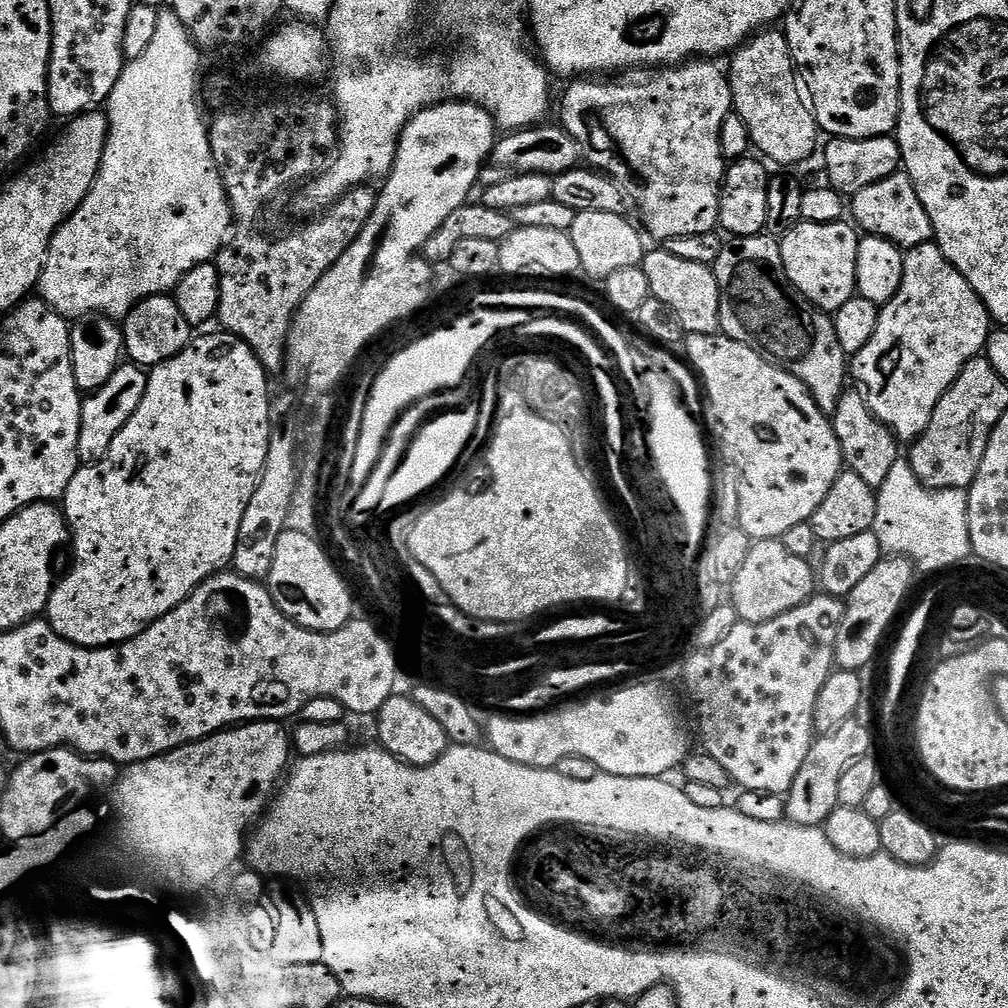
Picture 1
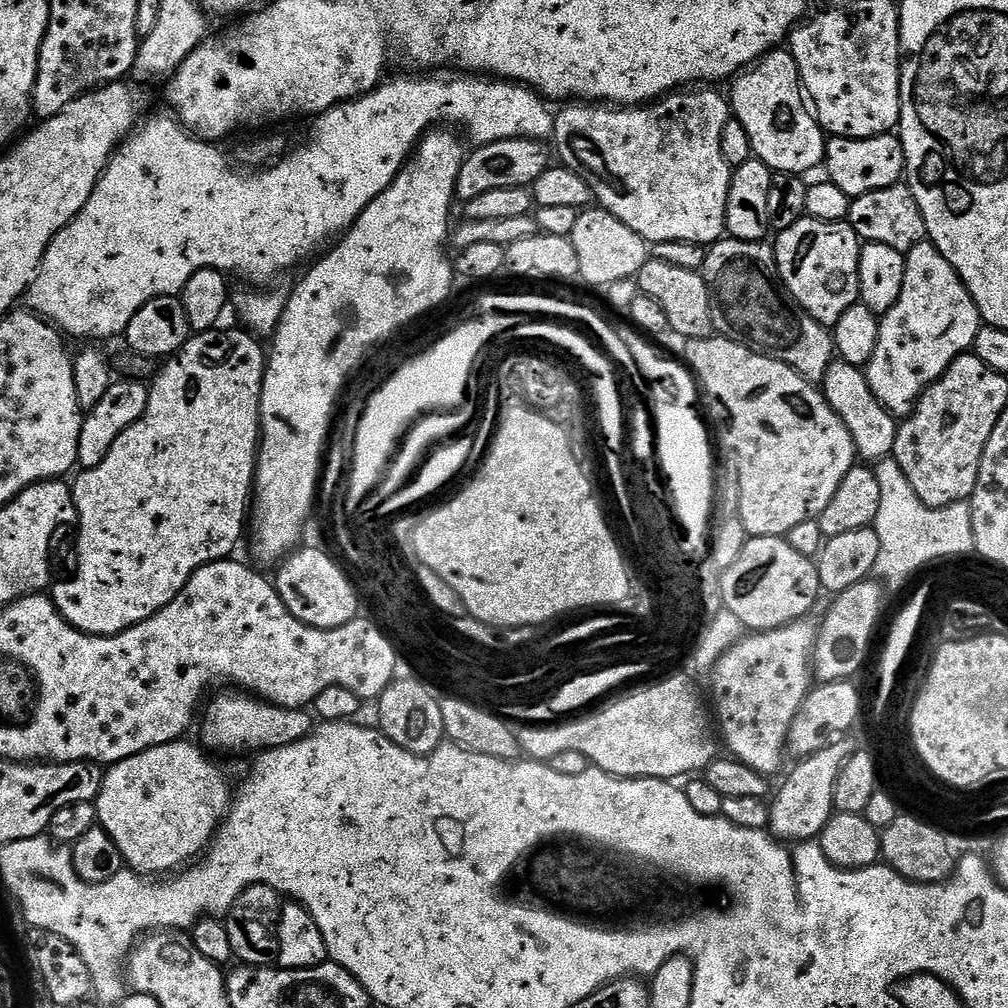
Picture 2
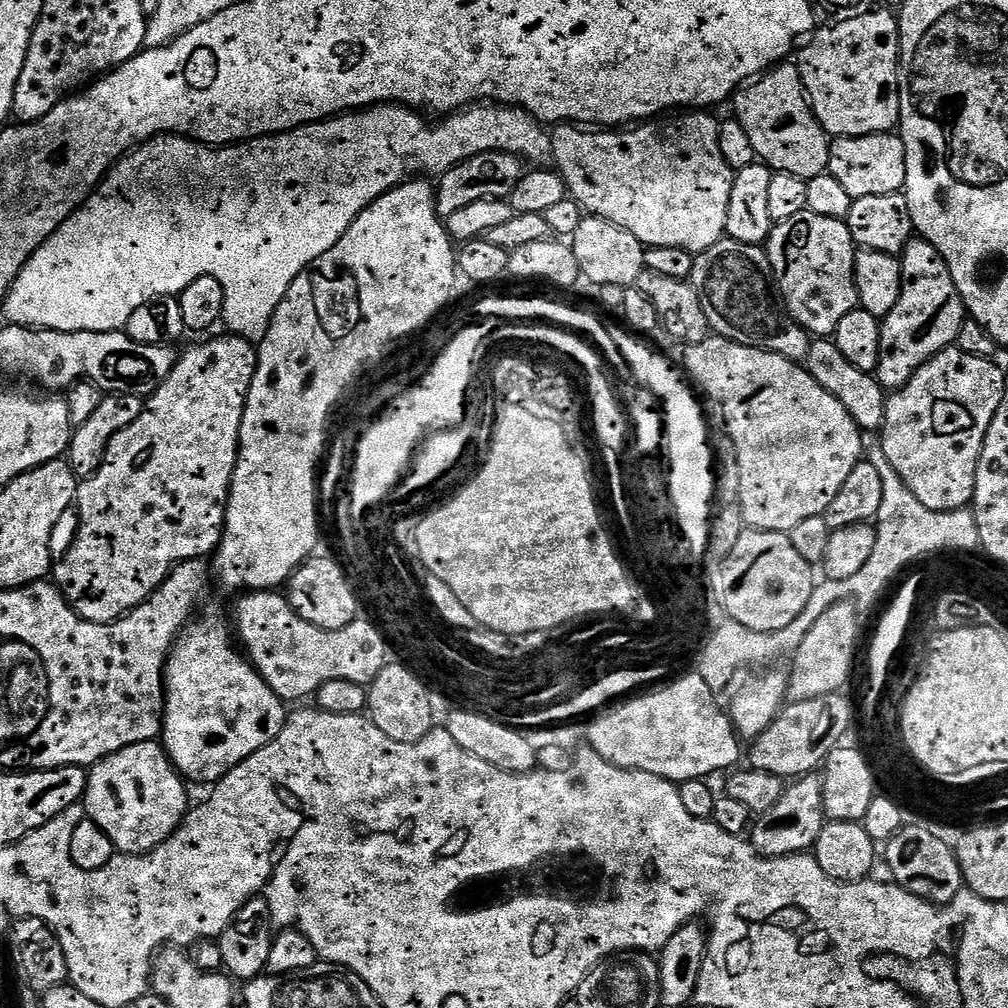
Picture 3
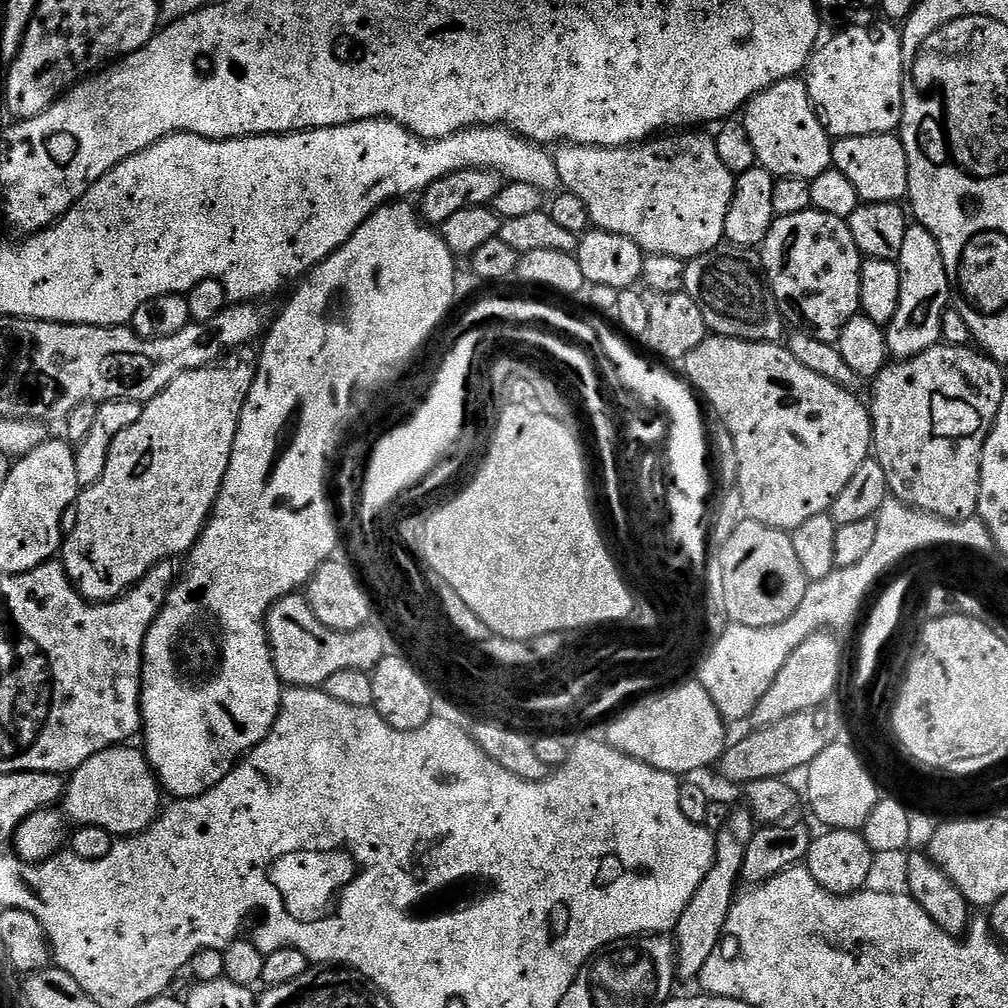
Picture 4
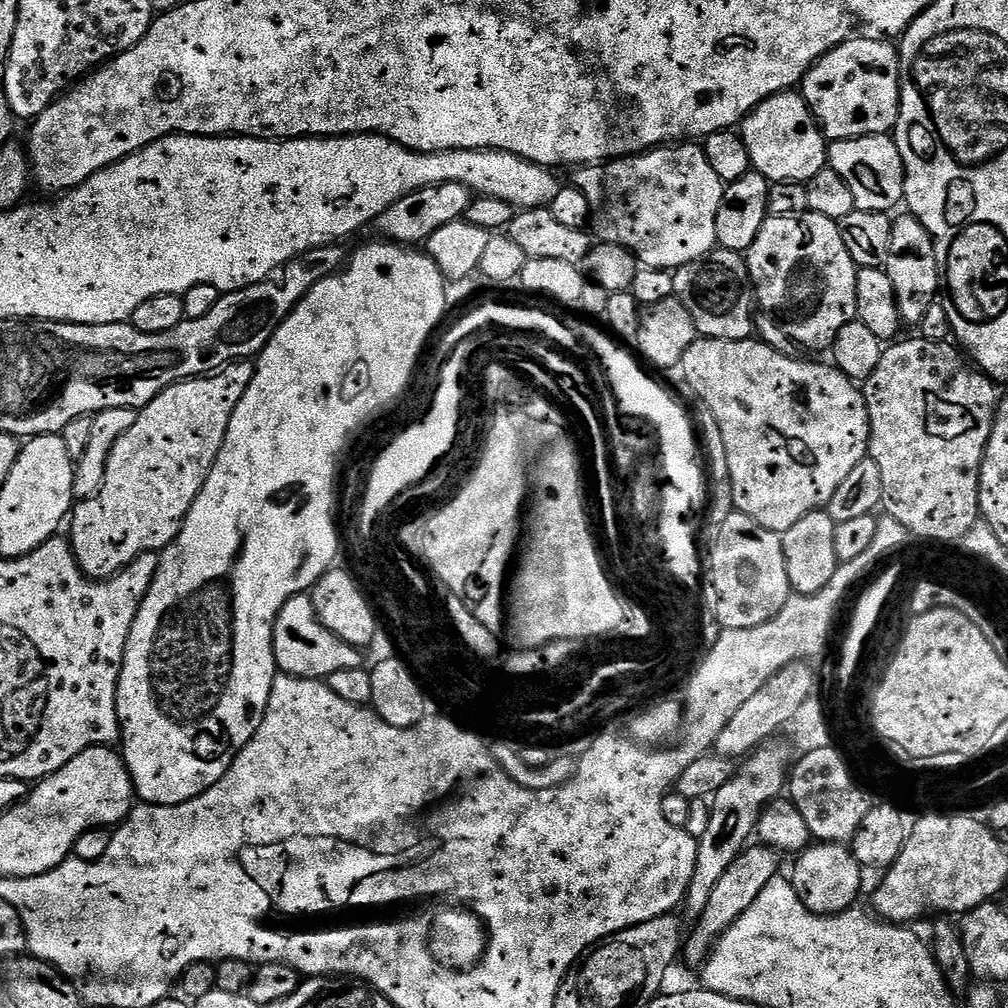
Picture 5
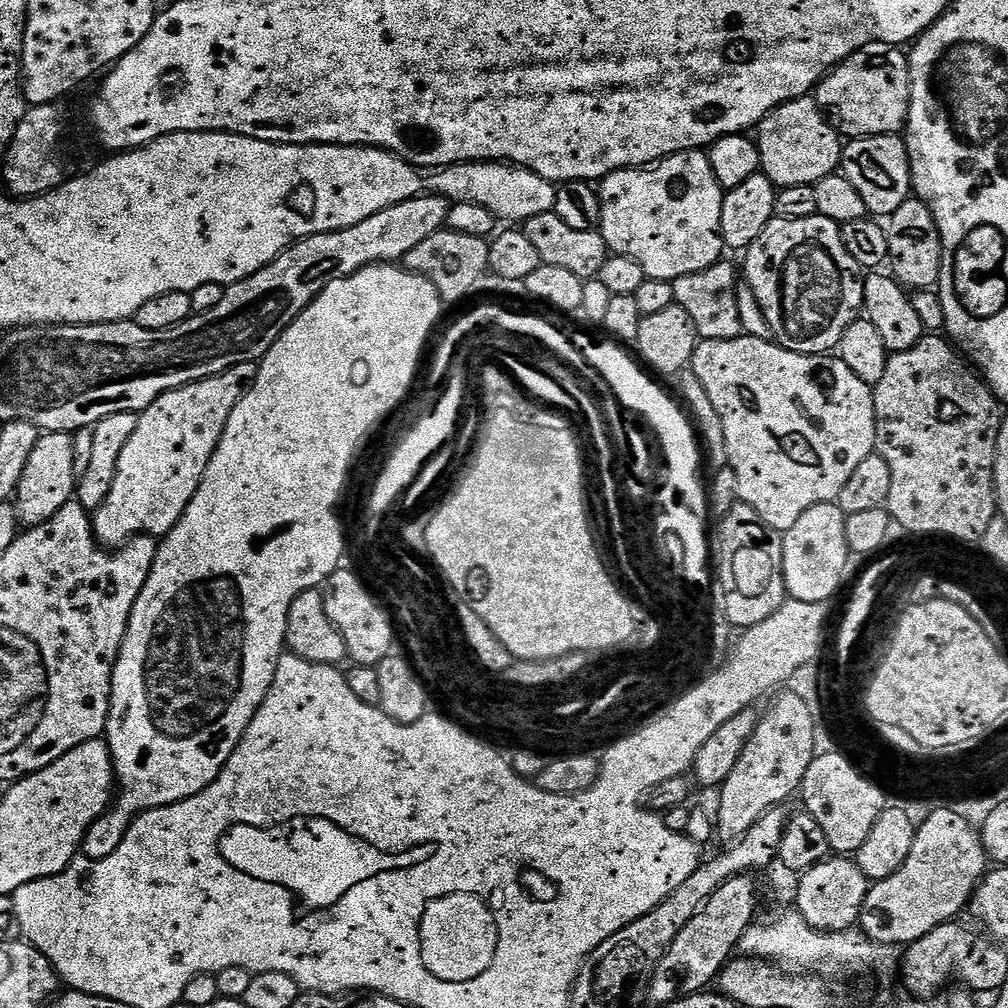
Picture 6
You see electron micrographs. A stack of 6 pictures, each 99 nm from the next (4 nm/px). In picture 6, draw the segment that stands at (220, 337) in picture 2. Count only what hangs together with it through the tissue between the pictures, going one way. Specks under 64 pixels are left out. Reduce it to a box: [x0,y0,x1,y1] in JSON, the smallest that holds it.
[91,363,256,550]

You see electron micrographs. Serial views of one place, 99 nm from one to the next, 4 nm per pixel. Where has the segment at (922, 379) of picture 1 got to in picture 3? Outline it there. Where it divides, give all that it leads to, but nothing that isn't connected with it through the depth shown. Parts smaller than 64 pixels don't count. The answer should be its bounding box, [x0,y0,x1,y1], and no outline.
[874,238,966,390]

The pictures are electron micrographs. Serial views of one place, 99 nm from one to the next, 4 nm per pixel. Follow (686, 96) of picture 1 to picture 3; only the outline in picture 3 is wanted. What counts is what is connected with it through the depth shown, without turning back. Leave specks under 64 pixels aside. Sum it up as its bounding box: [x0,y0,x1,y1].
[551,110,734,254]

